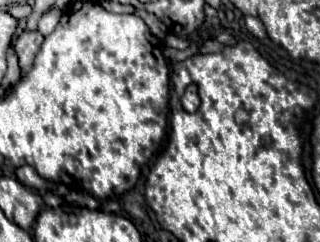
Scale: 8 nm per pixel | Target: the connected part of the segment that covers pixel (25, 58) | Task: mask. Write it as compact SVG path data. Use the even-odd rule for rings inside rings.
M24 32L18 36L16 42L16 54L18 54L18 62L20 62L20 80L22 76L26 76L26 72L32 68L34 56L42 46L44 36L40 32Z

